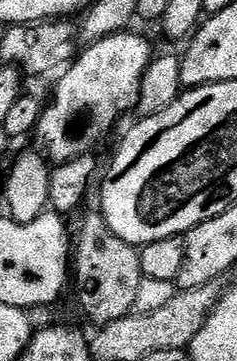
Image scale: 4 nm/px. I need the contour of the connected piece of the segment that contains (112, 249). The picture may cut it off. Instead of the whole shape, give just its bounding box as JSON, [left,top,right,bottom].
[72,212,144,327]

